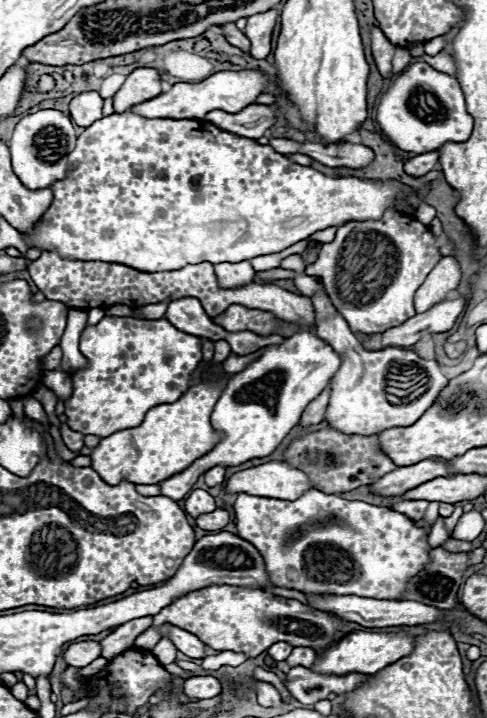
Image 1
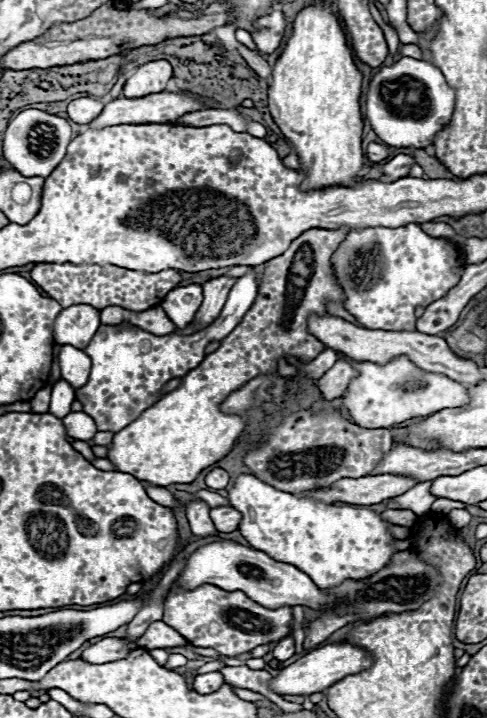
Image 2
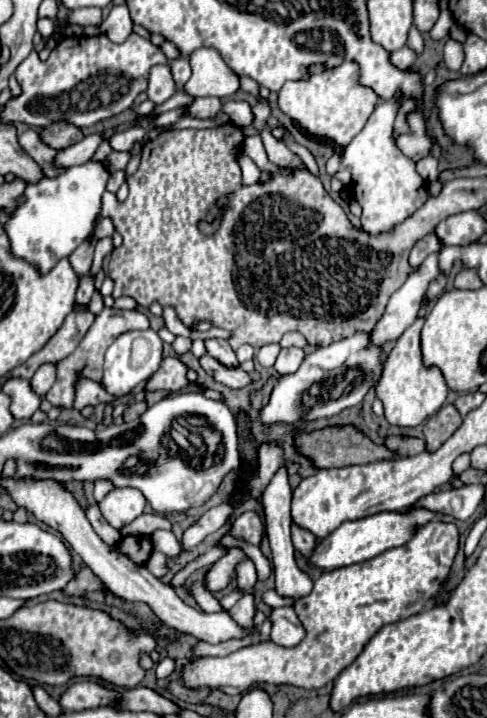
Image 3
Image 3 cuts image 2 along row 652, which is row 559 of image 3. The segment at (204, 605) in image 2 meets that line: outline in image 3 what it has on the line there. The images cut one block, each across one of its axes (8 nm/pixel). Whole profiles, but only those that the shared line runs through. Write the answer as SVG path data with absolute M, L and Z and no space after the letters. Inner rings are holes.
M230 548L228 554L224 558L220 558L212 570L206 574L206 588L210 592L218 592L222 588L226 588L232 580L234 580L234 566L244 560L246 556L242 554L242 550L238 548Z

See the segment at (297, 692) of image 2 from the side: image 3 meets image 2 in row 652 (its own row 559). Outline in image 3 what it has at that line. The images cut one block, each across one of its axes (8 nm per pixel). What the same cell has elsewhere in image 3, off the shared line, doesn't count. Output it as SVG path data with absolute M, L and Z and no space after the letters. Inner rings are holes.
M418 508L418 510L410 510L410 512L380 512L380 514L374 514L374 516L368 516L368 518L344 522L328 538L322 538L316 544L308 562L314 568L326 570L326 572L342 568L342 566L356 564L356 562L364 562L368 558L382 554L384 550L404 546L404 542L408 542L412 538L416 526L422 526L422 524L434 520L434 518L436 518L434 512Z

